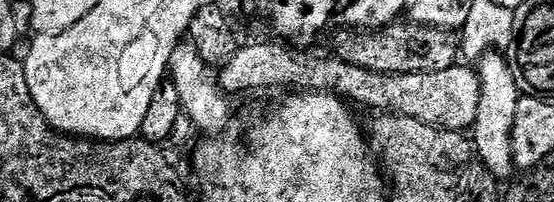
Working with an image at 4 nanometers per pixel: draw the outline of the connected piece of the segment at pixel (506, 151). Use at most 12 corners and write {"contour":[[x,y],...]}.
{"contour":[[506,54],[477,60],[473,151],[496,179],[516,170],[511,133],[521,92]]}

